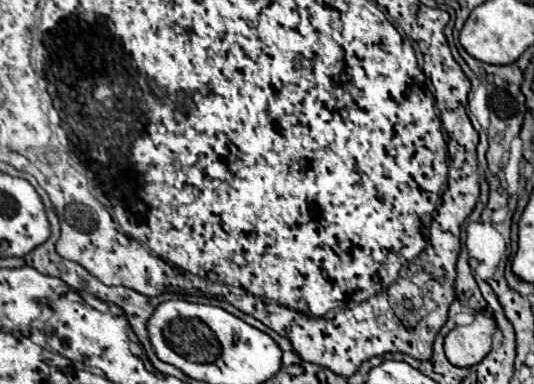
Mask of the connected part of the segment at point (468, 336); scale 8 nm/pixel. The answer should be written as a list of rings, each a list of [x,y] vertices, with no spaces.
[[[487,313],[487,317],[477,315],[475,321],[471,325],[467,325],[467,327],[455,327],[445,337],[445,355],[447,355],[447,359],[455,367],[473,367],[473,365],[477,365],[491,351],[493,333],[495,333],[495,321],[491,321],[491,313]]]

